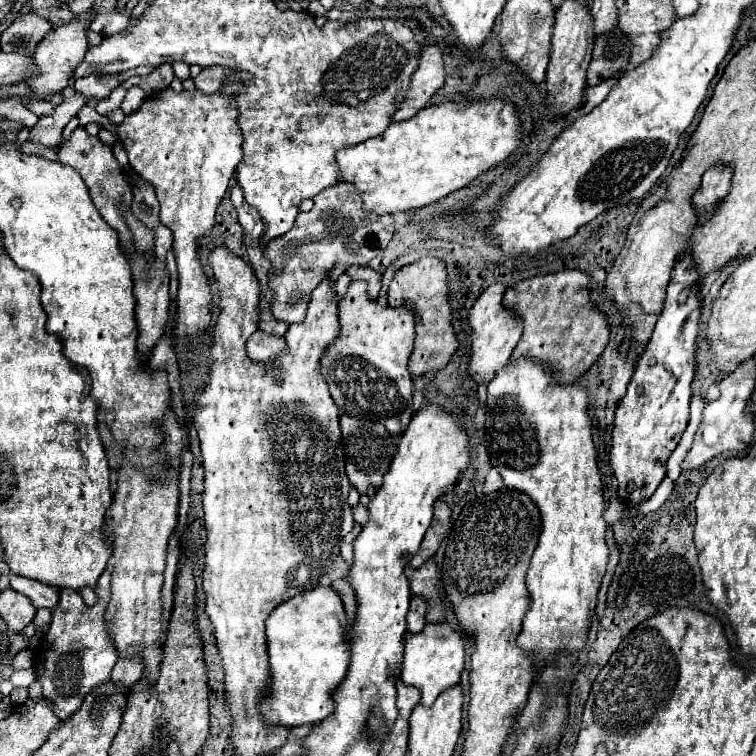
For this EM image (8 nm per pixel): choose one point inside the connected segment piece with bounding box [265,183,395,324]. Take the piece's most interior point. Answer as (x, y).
(338, 228)

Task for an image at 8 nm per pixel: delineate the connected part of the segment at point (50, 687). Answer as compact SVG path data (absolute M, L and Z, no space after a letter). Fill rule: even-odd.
M105 571L99 577L95 593L97 603L93 607L87 607L77 591L63 589L59 593L59 603L53 609L49 631L45 633L39 649L35 651L35 671L43 687L43 697L47 701L53 701L55 715L61 721L81 707L85 695L95 685L107 683L111 679L111 669L117 661L115 645L111 645L111 633L107 633L107 621L105 621L107 601L111 599L111 571Z

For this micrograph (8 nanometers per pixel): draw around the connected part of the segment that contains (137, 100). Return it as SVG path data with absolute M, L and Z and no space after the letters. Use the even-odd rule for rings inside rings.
M130 87L127 89L123 103L121 103L121 111L123 111L125 115L129 115L129 113L133 113L135 109L139 109L139 105L141 105L143 101L145 101L145 92L141 91L139 87Z

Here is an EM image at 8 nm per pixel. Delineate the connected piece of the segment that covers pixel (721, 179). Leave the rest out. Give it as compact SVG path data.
M721 163L717 167L711 167L703 173L701 187L693 195L693 209L697 211L697 223L705 225L719 209L719 203L731 189L733 179L733 165Z

